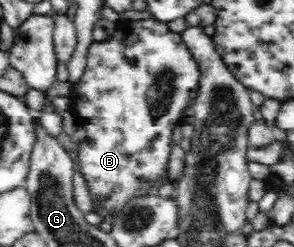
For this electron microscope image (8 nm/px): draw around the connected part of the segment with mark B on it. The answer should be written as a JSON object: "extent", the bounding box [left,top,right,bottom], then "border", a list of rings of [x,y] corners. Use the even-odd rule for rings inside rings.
{"extent":[67,17,202,220],"border":[[[153,17],[134,21],[118,21],[116,32],[110,38],[89,44],[86,53],[85,73],[79,83],[75,84],[73,96],[68,101],[67,108],[80,120],[81,126],[87,131],[87,137],[79,143],[79,156],[77,157],[79,159],[79,171],[81,171],[83,179],[87,181],[85,187],[87,187],[87,191],[90,193],[92,203],[107,214],[107,220],[119,216],[124,211],[124,205],[129,203],[131,199],[156,195],[156,191],[159,188],[157,187],[157,181],[163,179],[163,175],[168,171],[173,133],[182,124],[181,117],[183,117],[183,113],[194,107],[195,99],[198,97],[202,71],[200,71],[197,60],[191,54],[191,50],[187,47],[185,41],[183,41],[182,34],[169,29],[168,24]]]}

